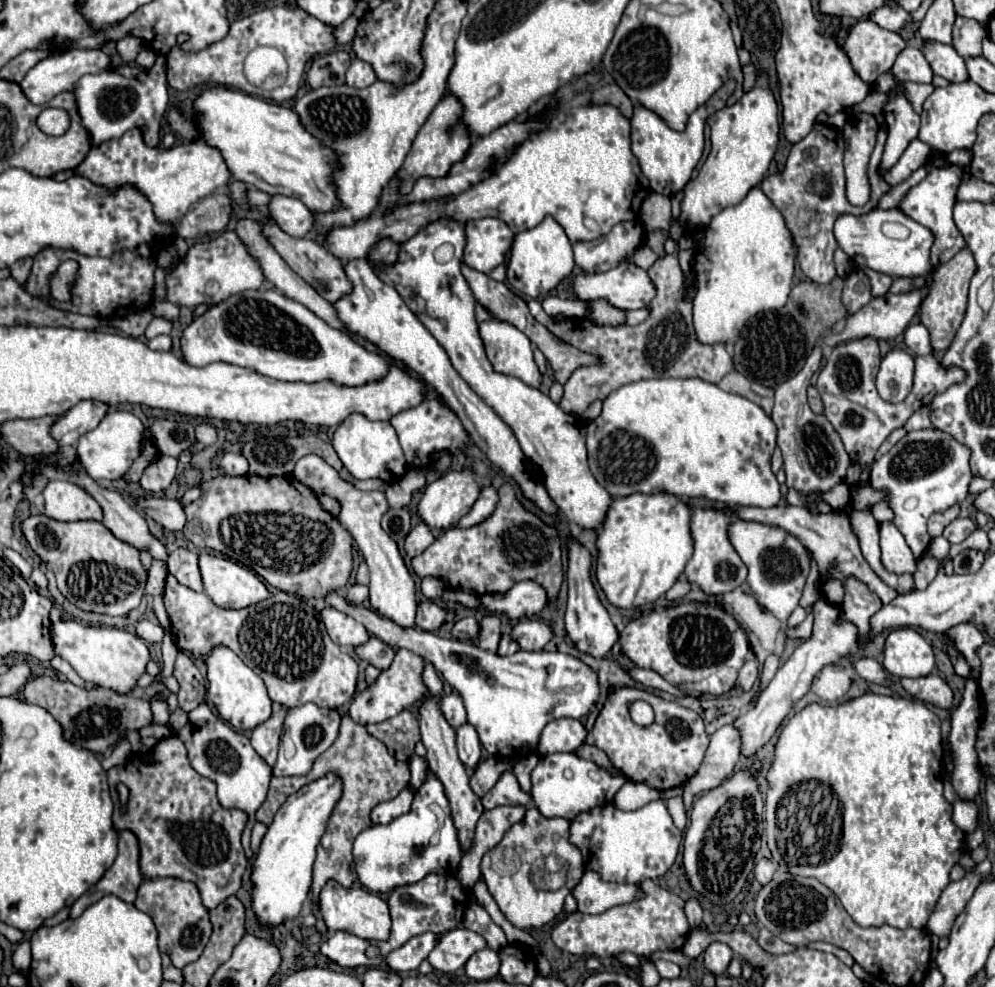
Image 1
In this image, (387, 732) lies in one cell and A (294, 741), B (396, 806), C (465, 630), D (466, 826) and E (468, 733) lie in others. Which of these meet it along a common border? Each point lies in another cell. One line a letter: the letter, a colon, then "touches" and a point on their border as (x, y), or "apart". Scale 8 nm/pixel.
A: apart
B: apart
C: apart
D: touches (419, 730)
E: apart

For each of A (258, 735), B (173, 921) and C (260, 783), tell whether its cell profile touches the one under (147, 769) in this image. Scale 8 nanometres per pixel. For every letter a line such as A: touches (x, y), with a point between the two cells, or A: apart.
A: apart
B: touches (183, 880)
C: touches (217, 795)

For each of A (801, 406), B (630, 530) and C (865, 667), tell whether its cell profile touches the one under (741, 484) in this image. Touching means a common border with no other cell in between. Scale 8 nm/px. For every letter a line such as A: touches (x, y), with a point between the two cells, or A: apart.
A: touches (775, 428)
B: touches (654, 492)
C: apart

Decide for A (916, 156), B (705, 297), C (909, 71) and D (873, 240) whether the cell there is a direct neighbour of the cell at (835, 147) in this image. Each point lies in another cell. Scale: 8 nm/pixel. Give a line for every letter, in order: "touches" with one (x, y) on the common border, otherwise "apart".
A: touches (885, 179)
B: touches (784, 221)
C: apart
D: touches (848, 213)

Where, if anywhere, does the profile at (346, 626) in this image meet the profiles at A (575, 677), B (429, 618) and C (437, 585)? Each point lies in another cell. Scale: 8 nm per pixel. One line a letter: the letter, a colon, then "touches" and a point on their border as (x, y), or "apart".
A: touches (351, 616)
B: apart
C: apart

